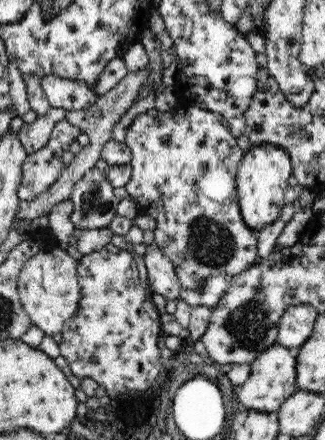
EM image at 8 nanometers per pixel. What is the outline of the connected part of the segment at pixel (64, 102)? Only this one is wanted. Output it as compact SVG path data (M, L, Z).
M48 75L41 77L41 85L43 87L44 93L48 98L49 104L53 108L63 108L68 111L84 111L89 108L98 98L99 95L95 91L95 87L98 80L89 85L89 83L81 82L79 80L70 80L67 78L60 78L54 75Z

